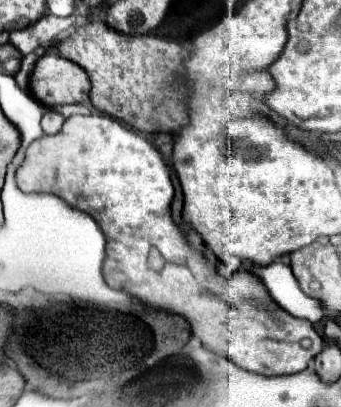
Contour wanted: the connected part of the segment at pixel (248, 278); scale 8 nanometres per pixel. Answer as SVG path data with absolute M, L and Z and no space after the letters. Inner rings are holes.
M102 113L68 117L58 133L42 135L30 143L24 161L16 171L16 183L24 193L52 193L64 199L70 207L88 213L106 237L106 257L102 265L104 281L114 289L138 297L146 305L186 317L192 325L192 335L206 349L262 375L300 373L324 349L324 339L314 331L312 323L280 309L252 273L240 271L226 279L206 263L200 251L186 243L182 231L170 217L174 187L166 163L150 141L118 119Z

